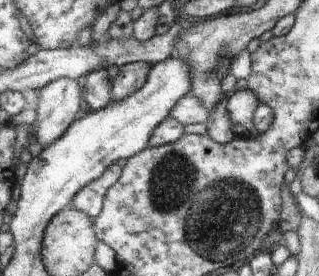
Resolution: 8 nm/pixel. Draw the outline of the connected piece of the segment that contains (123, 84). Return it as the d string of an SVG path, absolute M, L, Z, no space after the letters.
M136 62L120 68L113 82L113 100L120 103L139 92L149 80L152 66L146 62Z

